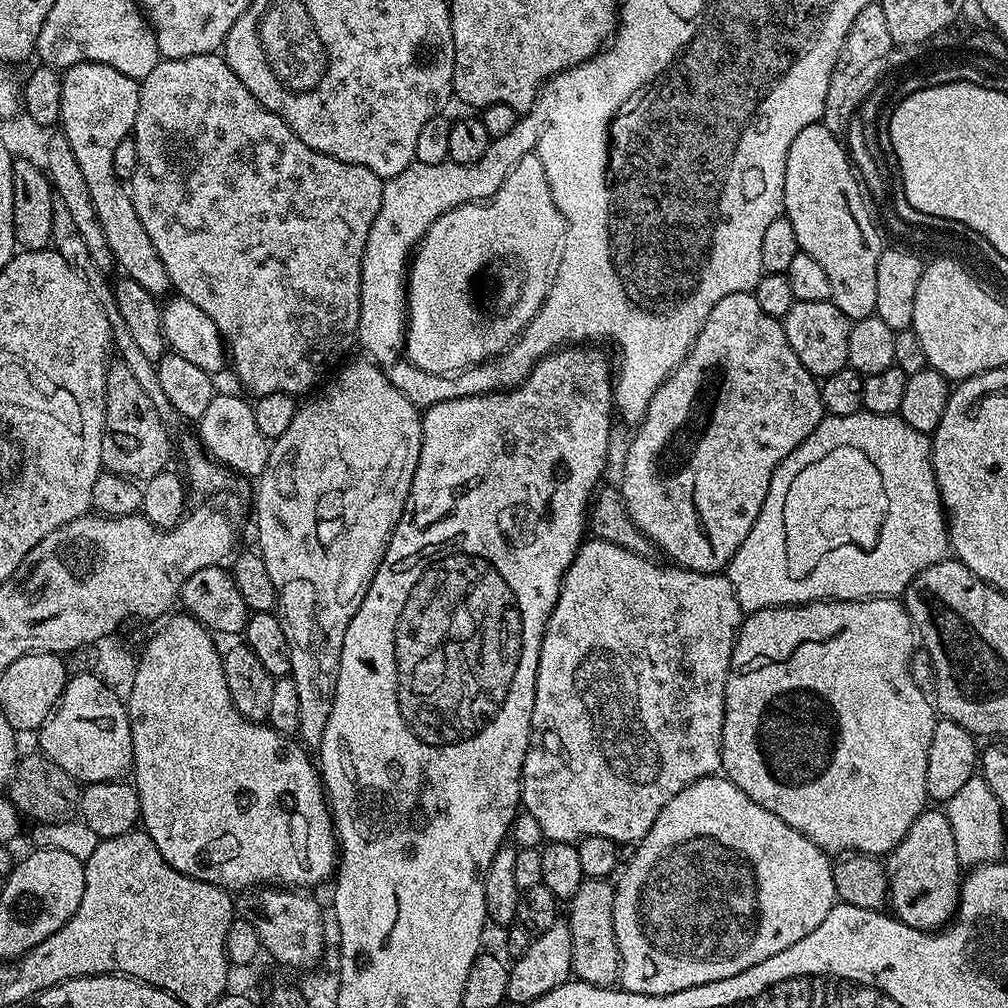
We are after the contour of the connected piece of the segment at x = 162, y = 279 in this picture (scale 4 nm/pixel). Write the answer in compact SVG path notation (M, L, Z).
M83 61L81 64L70 65L63 69L62 79L62 110L60 111L59 127L74 150L74 158L78 158L78 166L82 170L82 178L86 178L86 187L90 189L90 198L94 202L94 210L98 214L98 222L102 222L102 234L106 234L106 246L110 246L110 254L117 269L129 276L138 286L157 298L169 295L172 283L170 274L166 274L166 266L162 266L162 258L158 258L158 250L154 242L150 242L150 234L146 234L146 226L142 226L142 218L138 218L138 210L134 210L129 189L114 174L114 149L118 142L129 139L132 127L138 114L138 98L140 85L134 77L114 70L113 66L102 62Z

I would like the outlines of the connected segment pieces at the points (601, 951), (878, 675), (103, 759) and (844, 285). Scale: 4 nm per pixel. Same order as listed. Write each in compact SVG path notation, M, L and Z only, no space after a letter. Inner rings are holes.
M585 879L578 886L578 894L566 904L566 923L570 930L572 951L572 974L575 979L585 980L600 988L615 985L620 978L620 951L614 938L614 894L613 881Z
M873 596L871 600L816 600L812 604L793 604L787 608L763 608L757 612L747 613L740 625L740 633L736 636L736 645L732 651L732 661L730 662L730 670L726 678L724 721L722 722L722 754L720 755L723 775L727 776L730 782L734 782L734 786L742 789L747 796L754 798L754 802L758 802L766 810L770 810L770 814L782 818L782 822L786 822L794 830L798 830L806 838L810 838L824 852L829 854L861 852L864 856L874 856L877 858L891 852L894 846L898 846L898 842L902 842L906 830L910 830L910 826L914 826L918 814L925 811L926 805L930 800L928 787L926 786L926 766L928 765L930 738L934 738L934 726L938 719L938 712L930 699L929 693L927 696L916 685L916 680L912 677L911 670L908 669L912 664L912 651L915 650L916 644L918 648L918 636L914 631L914 625L908 616L907 610L904 609L903 603L899 599L887 596Z
M92 670L69 675L68 685L60 695L60 702L52 709L44 727L39 729L39 751L48 756L66 774L70 774L81 785L124 780L132 771L132 731L128 721L128 706L122 696L115 693L110 686L106 686L97 678Z
M823 122L806 126L806 130L798 130L798 138L794 138L794 142L790 142L790 154L786 154L784 206L782 212L783 215L787 216L790 226L794 226L794 235L798 238L798 246L801 252L810 254L810 258L815 258L818 263L822 265L822 270L826 270L826 278L830 278L832 304L838 306L838 310L842 310L842 314L846 314L848 319L853 322L873 315L876 311L876 303L878 302L878 258L882 251L882 243L880 244L880 232L876 229L876 224L872 221L872 216L868 213L868 208L864 205L864 200L866 201L866 196L862 191L861 181L854 171L854 165L850 159L849 150L842 143L841 137L836 136L830 130L826 130L826 126Z

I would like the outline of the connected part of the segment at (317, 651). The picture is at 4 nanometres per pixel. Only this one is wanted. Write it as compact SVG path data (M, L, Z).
M368 358L363 359L352 361L349 359L315 393L317 396L313 400L308 400L305 404L303 401L297 407L294 422L290 422L286 434L282 434L278 439L271 441L268 450L268 465L263 474L258 477L257 484L260 485L256 488L256 536L260 539L258 551L266 562L266 571L270 573L270 582L274 582L278 615L286 630L286 643L290 645L290 666L292 667L290 675L298 689L298 708L301 711L298 736L310 748L319 747L325 732L326 722L329 721L329 716L332 713L333 695L337 688L338 670L342 658L342 642L346 638L346 630L350 626L354 614L358 614L358 610L362 606L362 598L366 598L366 590L378 570L380 561L384 558L384 552L388 548L392 531L395 530L397 522L400 521L400 509L406 506L406 498L410 494L414 482L414 470L418 466L418 454L422 448L421 409L415 408L410 402L410 398L406 398L406 394L402 394L402 390L398 390L398 386L394 386L390 382L390 378L379 364Z

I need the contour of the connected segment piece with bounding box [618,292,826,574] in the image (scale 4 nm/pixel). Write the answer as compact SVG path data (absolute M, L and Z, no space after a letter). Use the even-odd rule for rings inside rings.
M752 292L726 294L726 298L722 298L722 302L714 306L714 310L710 310L710 318L706 318L698 338L692 343L692 349L686 354L684 361L665 378L662 386L658 386L658 390L650 398L650 406L635 429L636 437L629 442L628 453L624 456L624 473L620 476L620 484L618 483L620 497L624 499L626 510L638 526L638 530L642 530L657 549L661 548L666 552L672 559L669 561L675 562L681 568L687 568L689 572L723 573L734 558L738 546L746 542L746 534L750 534L750 526L754 526L762 510L762 502L766 502L774 470L795 448L802 446L806 438L810 438L810 434L825 415L820 401L820 384L817 377L811 376L806 366L798 362L798 354L794 354L790 342L786 342L783 323L770 318L770 314L766 314L766 310L758 306Z

